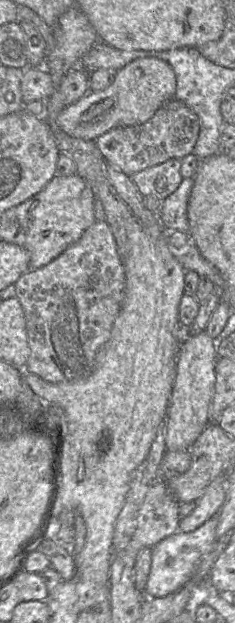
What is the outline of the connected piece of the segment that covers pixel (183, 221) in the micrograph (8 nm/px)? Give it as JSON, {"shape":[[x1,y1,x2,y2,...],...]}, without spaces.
{"shape":[[194,177,183,178,178,188,163,200,161,217,159,217,167,232,181,231,188,233,188,201,194,185]]}

